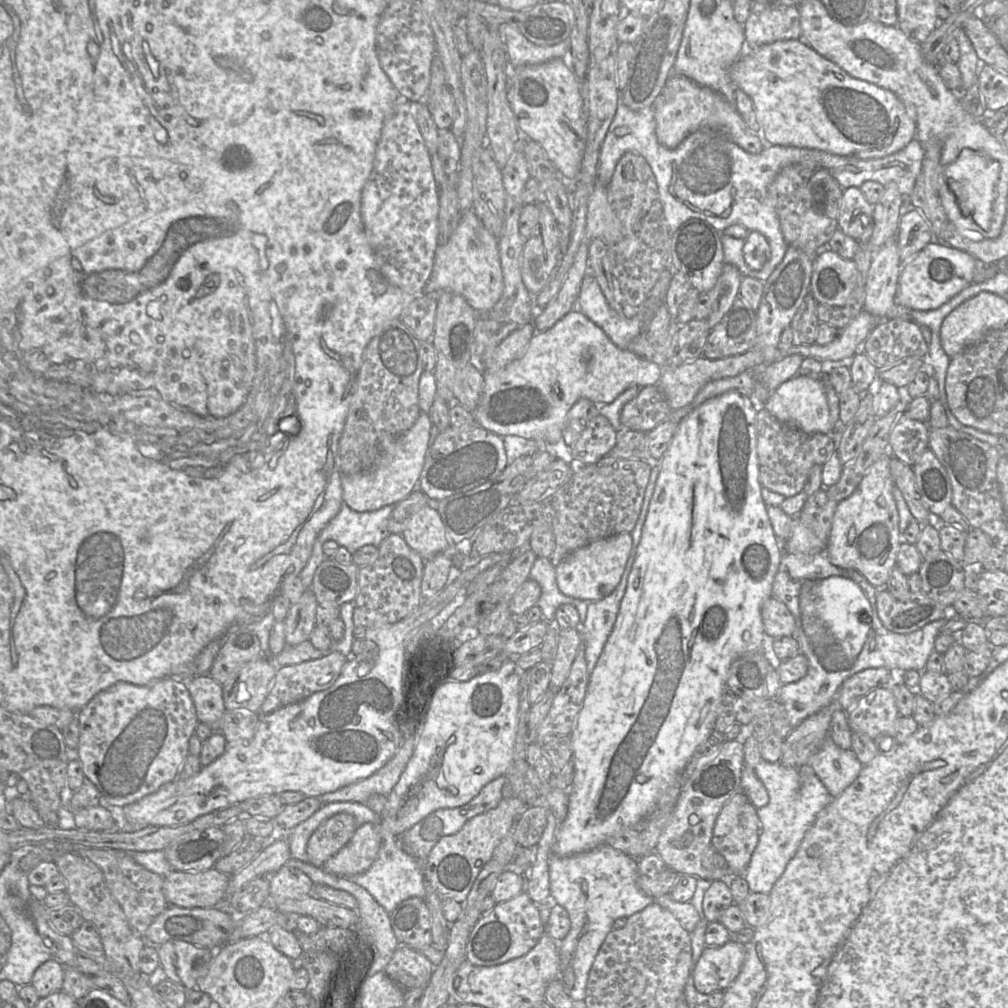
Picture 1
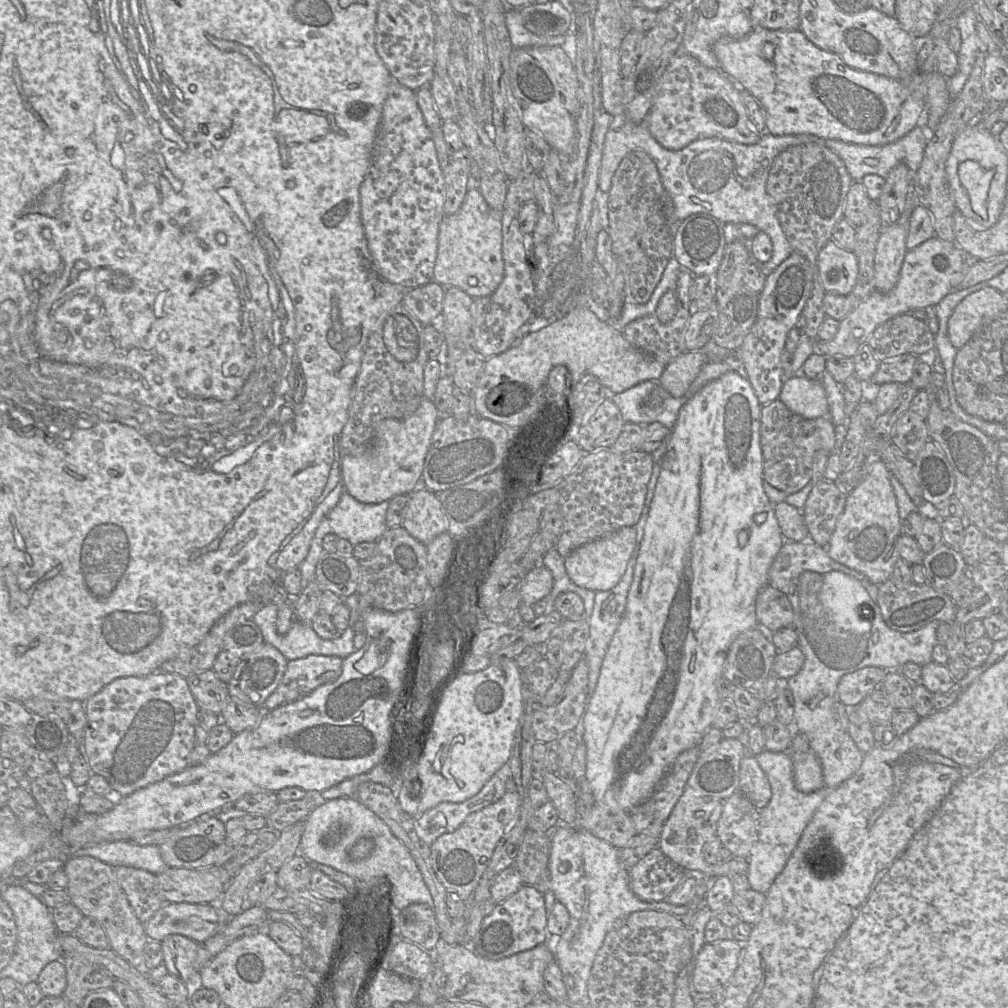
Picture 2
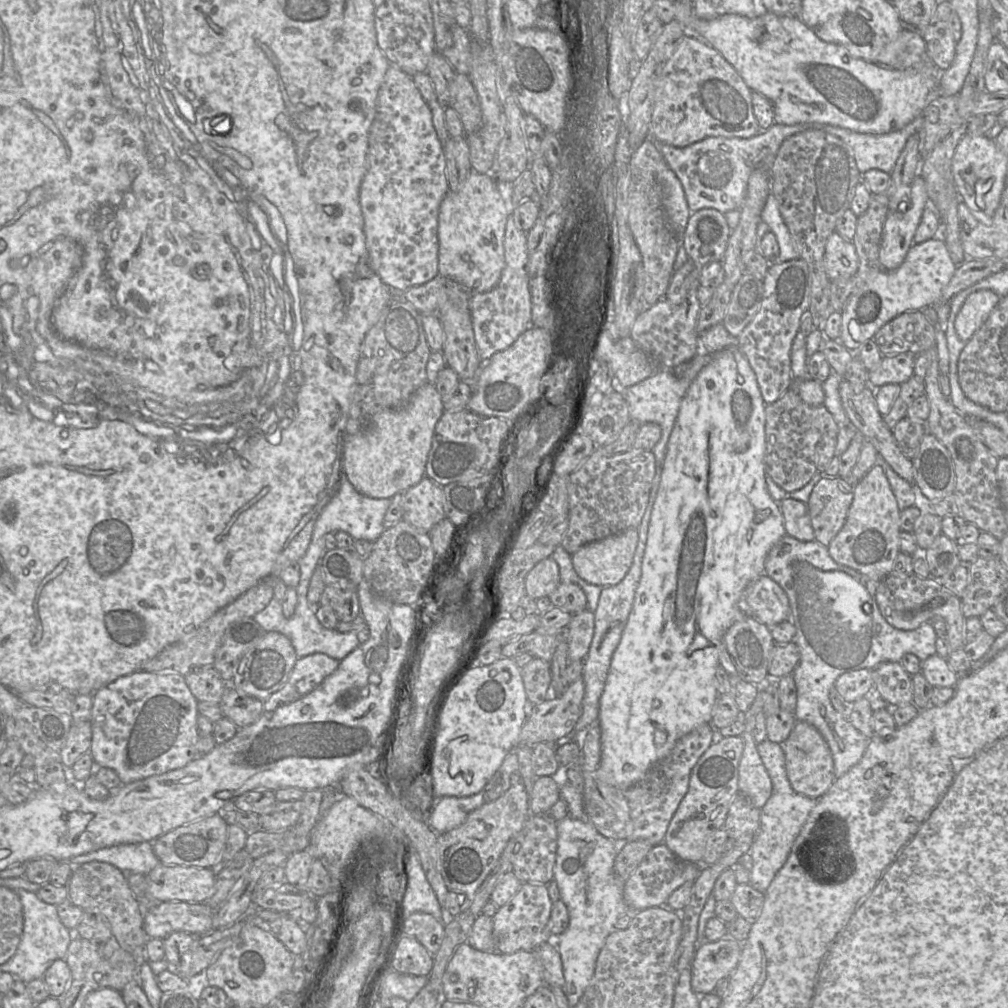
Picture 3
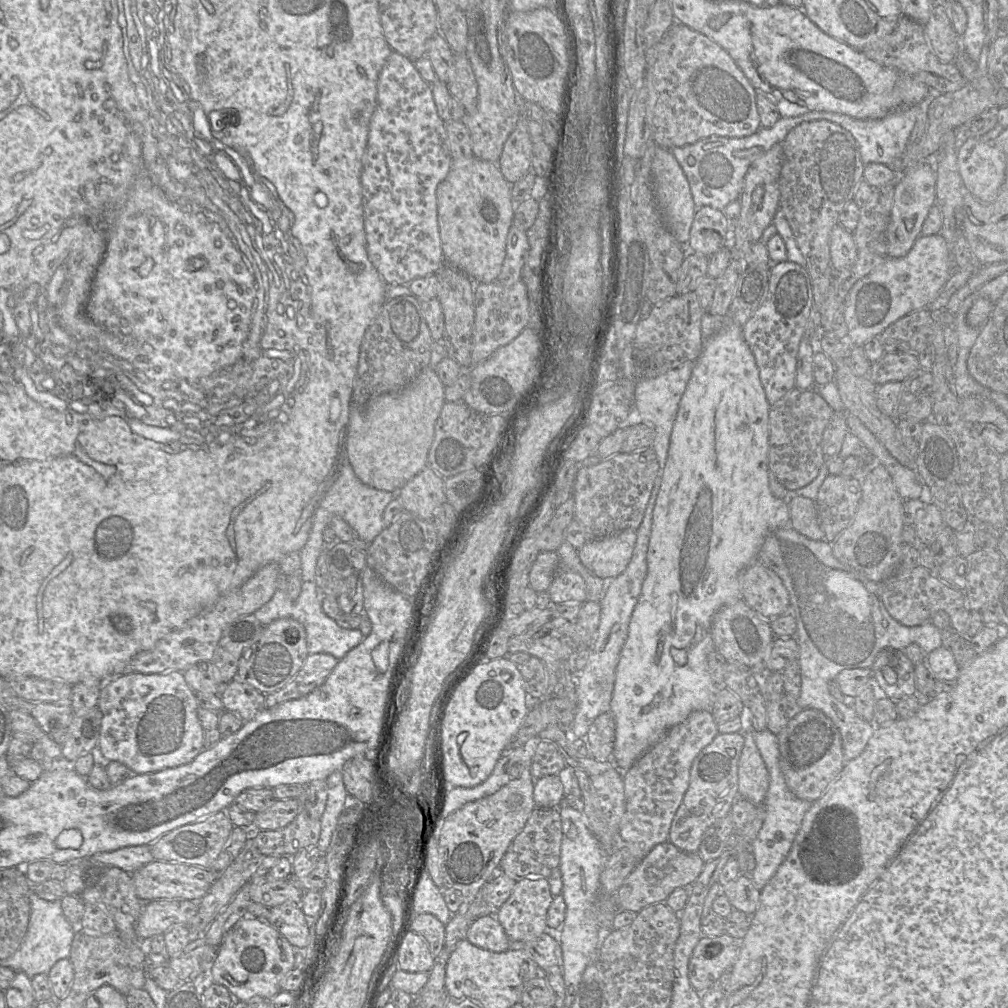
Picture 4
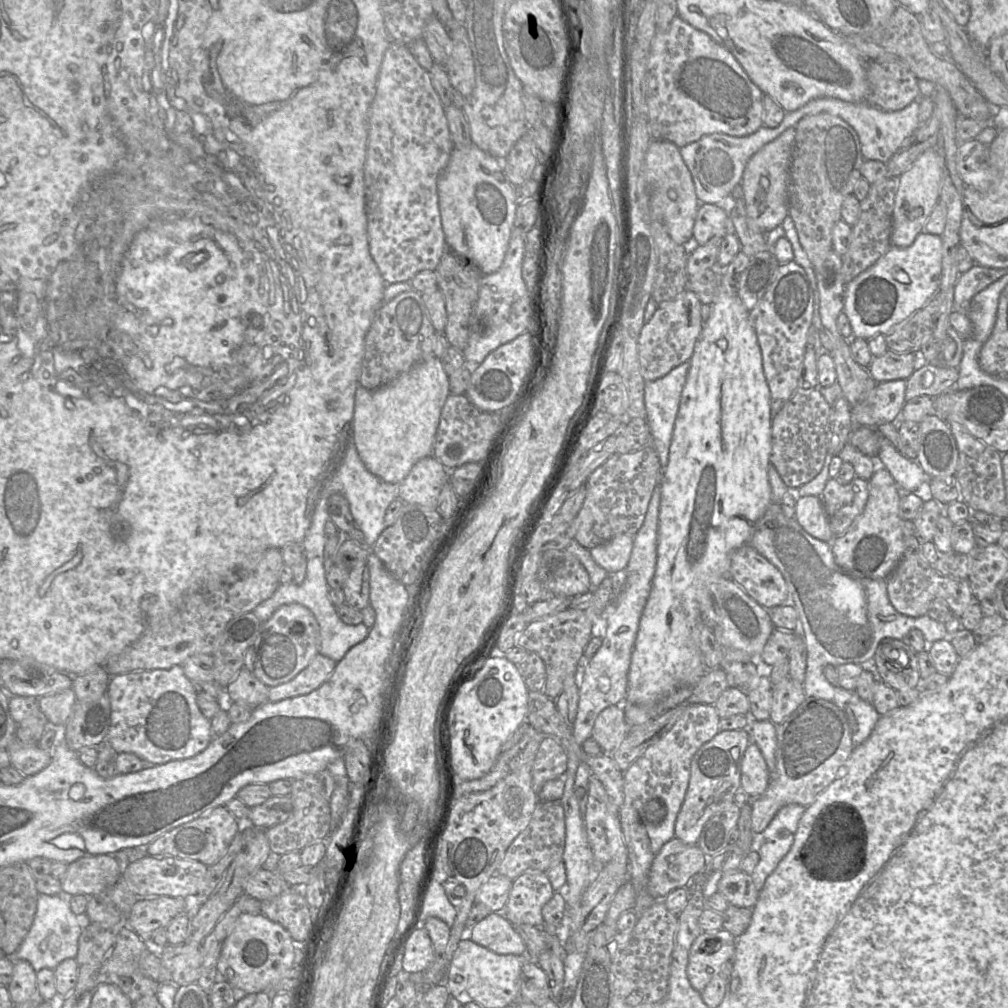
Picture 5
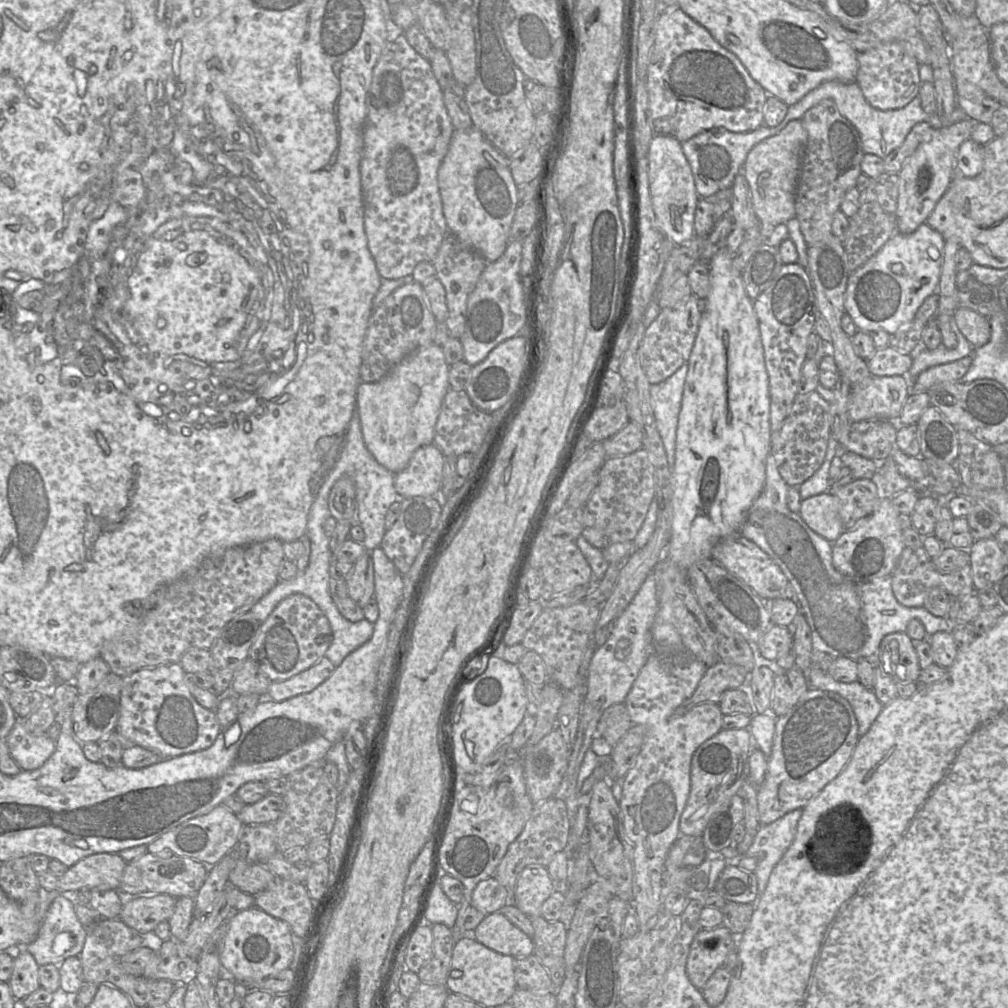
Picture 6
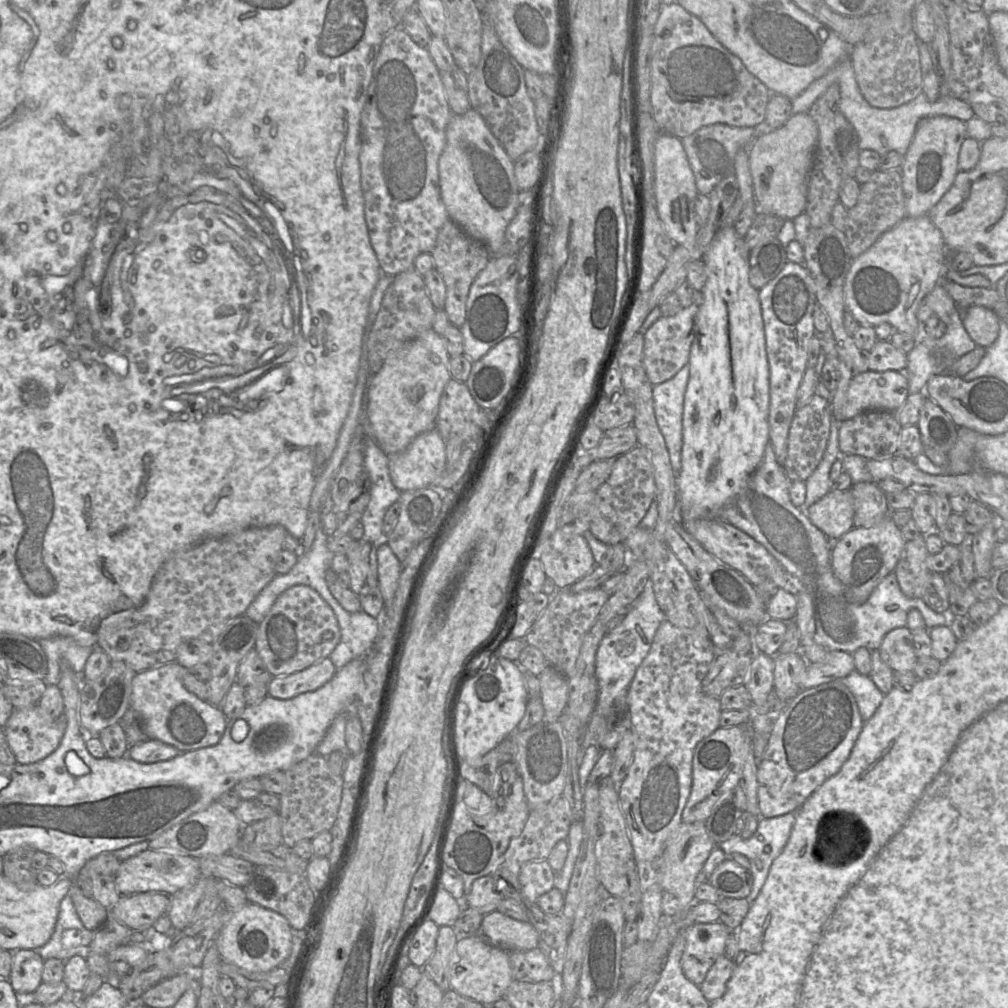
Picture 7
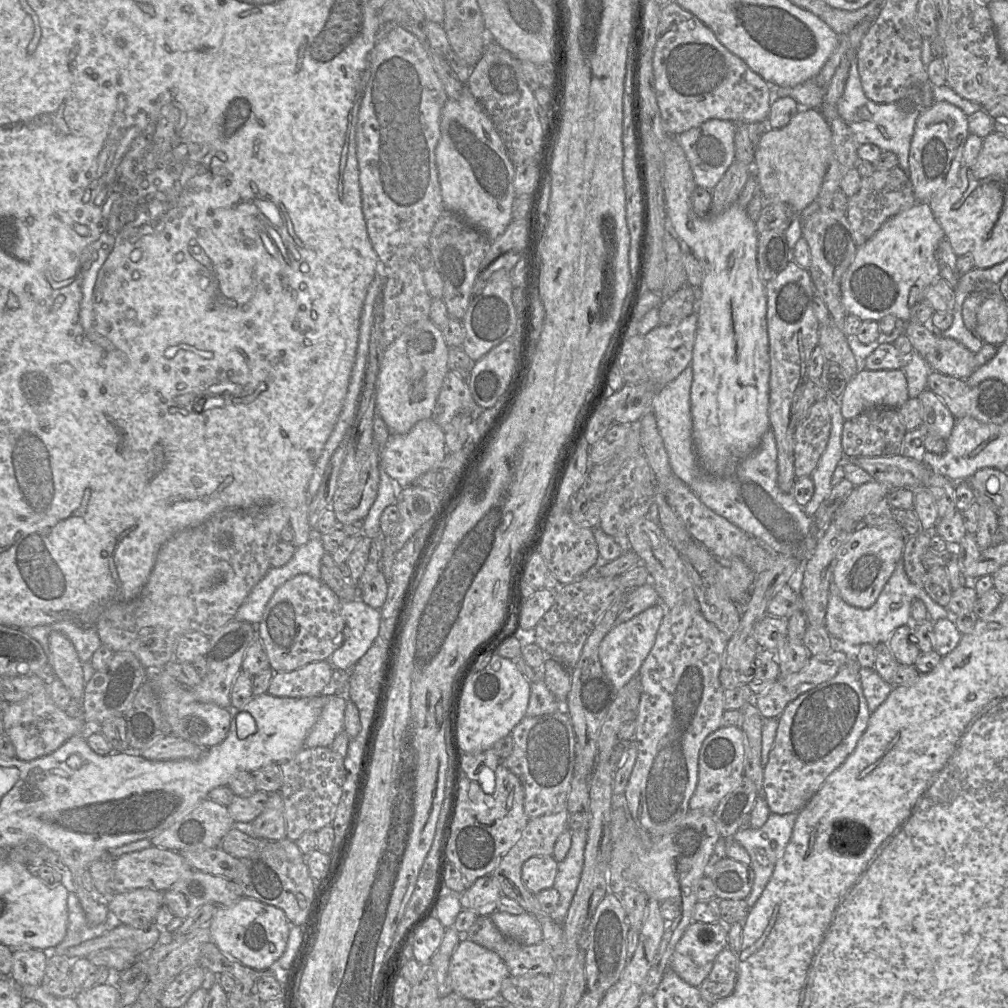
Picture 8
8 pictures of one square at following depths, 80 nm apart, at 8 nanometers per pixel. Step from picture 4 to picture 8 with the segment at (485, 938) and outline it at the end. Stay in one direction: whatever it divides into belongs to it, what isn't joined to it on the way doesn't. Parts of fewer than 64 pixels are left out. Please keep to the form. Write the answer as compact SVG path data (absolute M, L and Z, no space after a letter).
M495 911L490 917L498 930L509 939L527 946L542 941L540 924L526 911L520 915Z

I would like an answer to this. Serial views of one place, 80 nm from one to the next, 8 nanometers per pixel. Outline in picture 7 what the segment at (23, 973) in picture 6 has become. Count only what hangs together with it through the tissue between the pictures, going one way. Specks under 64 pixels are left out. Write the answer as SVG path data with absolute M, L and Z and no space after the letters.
M18 949L12 955L9 982L14 991L24 998L29 998L42 983L43 958L31 949Z

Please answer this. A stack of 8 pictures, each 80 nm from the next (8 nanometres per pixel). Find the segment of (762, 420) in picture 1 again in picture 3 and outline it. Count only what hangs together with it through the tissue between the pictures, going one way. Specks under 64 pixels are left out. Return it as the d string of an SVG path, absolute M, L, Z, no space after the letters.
M788 389L779 399L765 406L765 474L786 492L804 487L817 472L816 446L823 435L837 438L839 425L822 404L811 406Z

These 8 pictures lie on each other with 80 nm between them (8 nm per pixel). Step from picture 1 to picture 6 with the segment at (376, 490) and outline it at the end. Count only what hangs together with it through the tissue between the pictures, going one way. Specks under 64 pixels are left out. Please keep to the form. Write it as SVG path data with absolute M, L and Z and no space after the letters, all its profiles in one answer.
M432 343L403 358L379 381L358 385L357 412L364 443L390 472L405 469L419 447L434 442L442 402L450 389L449 367L442 347Z

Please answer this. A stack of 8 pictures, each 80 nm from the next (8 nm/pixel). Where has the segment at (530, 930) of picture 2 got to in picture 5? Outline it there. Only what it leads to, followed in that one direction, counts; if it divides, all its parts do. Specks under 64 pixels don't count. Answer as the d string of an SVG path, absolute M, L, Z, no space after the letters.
M526 871L513 881L504 917L512 925L543 926L542 908L554 892L546 872Z

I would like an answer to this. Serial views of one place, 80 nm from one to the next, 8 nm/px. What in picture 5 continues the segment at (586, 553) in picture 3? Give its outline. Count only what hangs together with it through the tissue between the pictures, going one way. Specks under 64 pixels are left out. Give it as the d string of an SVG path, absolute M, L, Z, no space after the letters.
M621 534L589 551L593 560L609 575L615 574L626 568L633 549L633 541L634 536Z

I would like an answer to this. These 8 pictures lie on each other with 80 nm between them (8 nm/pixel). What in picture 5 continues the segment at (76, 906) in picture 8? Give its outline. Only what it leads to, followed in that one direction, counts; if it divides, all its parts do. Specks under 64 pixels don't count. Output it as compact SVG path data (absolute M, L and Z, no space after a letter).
M63 893L58 895L39 894L37 909L32 925L20 947L7 957L14 963L18 960L28 961L37 972L43 968L54 970L63 960L75 958L78 952L78 940L90 922L85 914L77 916L69 906L69 900Z

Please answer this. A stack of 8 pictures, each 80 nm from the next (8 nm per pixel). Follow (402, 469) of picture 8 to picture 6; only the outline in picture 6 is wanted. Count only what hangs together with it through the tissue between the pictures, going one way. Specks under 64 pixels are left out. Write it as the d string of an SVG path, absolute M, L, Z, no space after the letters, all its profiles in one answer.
M434 444L419 447L405 469L394 475L400 498L430 497L441 488L444 455Z

